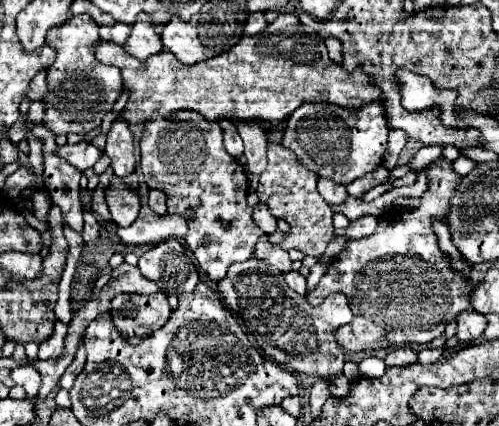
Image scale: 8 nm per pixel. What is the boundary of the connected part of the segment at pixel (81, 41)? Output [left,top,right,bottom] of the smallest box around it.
[44,16,122,134]

